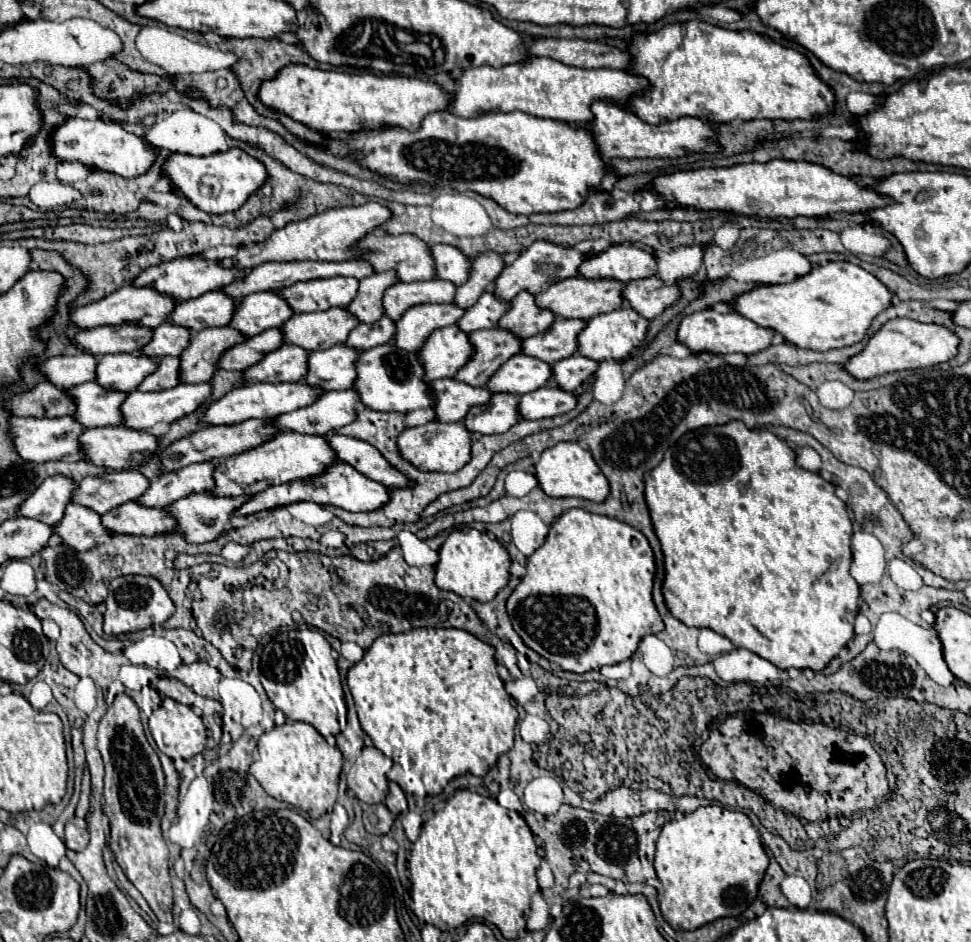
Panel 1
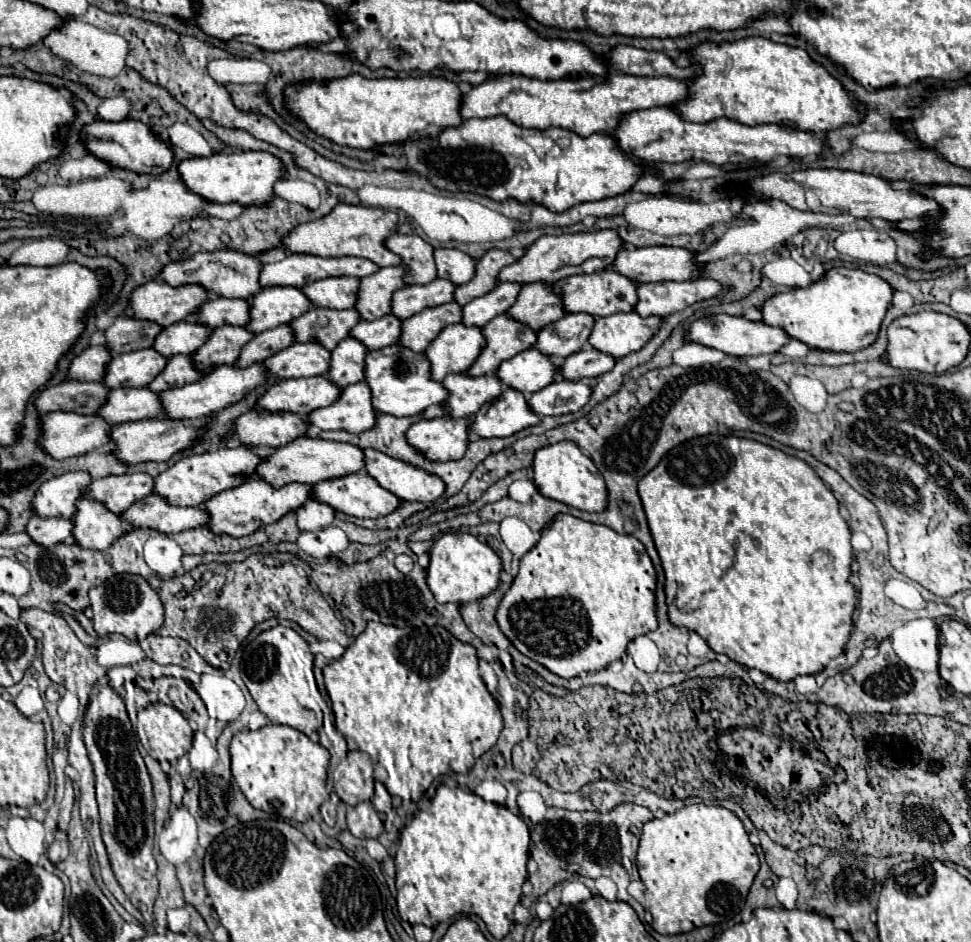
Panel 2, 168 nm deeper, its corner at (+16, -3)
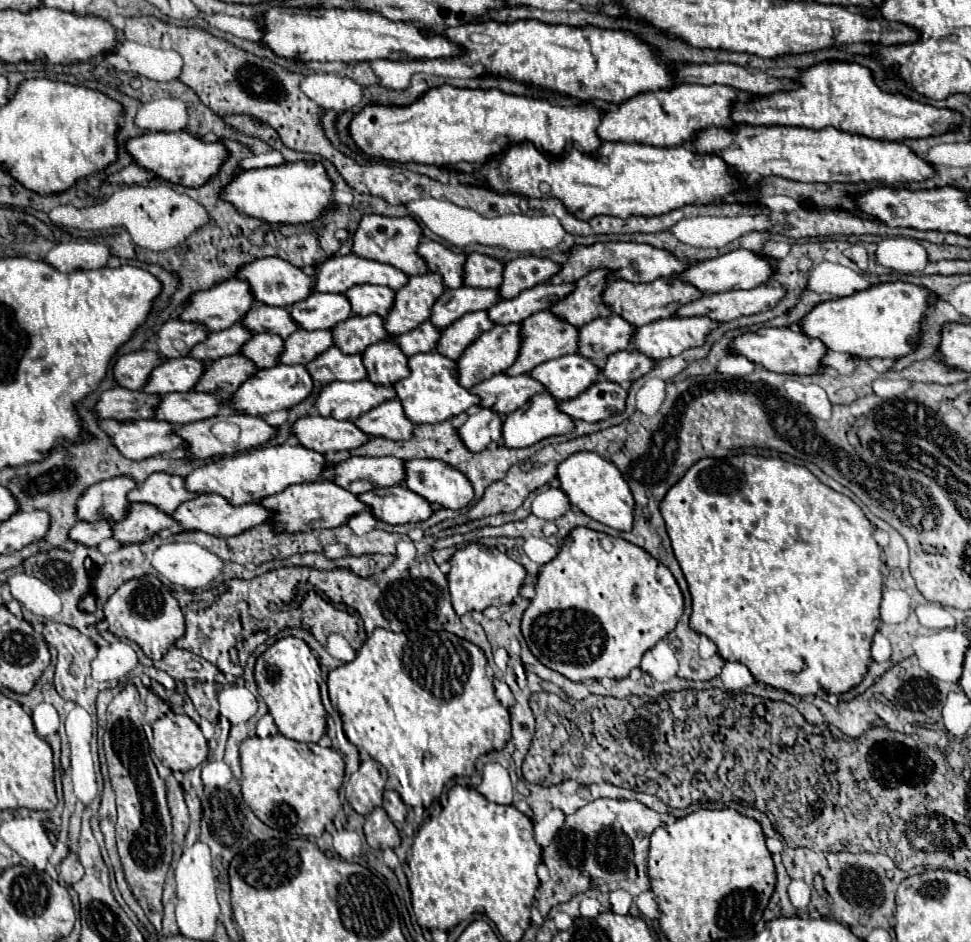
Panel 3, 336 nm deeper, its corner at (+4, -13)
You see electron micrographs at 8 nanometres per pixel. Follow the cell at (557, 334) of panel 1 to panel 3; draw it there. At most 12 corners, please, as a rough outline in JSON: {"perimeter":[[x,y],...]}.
{"perimeter":[[616,313],[580,327],[580,353],[596,365],[632,343]]}

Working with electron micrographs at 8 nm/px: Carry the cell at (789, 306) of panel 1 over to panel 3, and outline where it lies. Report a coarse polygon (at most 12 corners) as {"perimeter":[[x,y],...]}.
{"perimeter":[[878,283],[816,305],[808,337],[856,357],[916,349],[936,299]]}

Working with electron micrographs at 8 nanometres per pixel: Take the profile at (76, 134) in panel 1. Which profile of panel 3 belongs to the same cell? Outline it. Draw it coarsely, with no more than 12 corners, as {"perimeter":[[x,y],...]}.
{"perimeter":[[188,131],[146,133],[126,143],[140,167],[202,187],[228,157],[222,141]]}

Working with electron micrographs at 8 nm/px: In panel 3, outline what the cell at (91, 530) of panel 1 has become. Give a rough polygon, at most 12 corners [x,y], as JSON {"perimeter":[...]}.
{"perimeter":[[132,503],[114,523],[124,545],[144,543],[176,521],[150,503]]}

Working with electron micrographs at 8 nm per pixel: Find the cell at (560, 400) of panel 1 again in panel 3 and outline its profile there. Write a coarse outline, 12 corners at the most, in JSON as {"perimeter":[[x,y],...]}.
{"perimeter":[[602,379],[560,403],[572,419],[594,423],[624,411],[628,391]]}

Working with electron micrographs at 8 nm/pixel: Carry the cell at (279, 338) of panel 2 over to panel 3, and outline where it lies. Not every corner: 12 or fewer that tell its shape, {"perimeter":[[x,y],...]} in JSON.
{"perimeter":[[298,329],[280,363],[310,363],[334,345],[332,331]]}

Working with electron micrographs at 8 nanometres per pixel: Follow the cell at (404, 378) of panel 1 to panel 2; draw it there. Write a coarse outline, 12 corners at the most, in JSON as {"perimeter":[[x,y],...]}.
{"perimeter":[[400,345],[368,351],[372,405],[420,415],[446,399],[424,353]]}

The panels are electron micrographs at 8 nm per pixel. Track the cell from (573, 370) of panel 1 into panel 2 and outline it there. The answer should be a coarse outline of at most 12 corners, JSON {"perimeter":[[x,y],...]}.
{"perimeter":[[592,347],[572,353],[558,367],[568,381],[598,377],[614,357]]}

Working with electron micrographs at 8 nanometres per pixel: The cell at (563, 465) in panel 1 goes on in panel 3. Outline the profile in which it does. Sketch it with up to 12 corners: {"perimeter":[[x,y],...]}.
{"perimeter":[[580,451],[560,463],[572,507],[632,529],[634,497],[612,461]]}

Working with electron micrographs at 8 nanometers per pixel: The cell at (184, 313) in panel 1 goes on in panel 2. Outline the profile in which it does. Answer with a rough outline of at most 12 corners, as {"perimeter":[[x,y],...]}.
{"perimeter":[[216,297],[196,321],[210,329],[246,325],[246,299]]}

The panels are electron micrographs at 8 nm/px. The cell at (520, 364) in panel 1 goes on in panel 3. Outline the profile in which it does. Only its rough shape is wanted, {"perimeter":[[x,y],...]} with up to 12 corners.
{"perimeter":[[574,353],[542,363],[530,375],[562,401],[598,379],[600,367]]}

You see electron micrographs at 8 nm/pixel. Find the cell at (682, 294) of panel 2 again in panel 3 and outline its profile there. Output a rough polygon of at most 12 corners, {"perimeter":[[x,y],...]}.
{"perimeter":[[784,287],[708,293],[678,309],[678,317],[732,321],[770,311]]}

